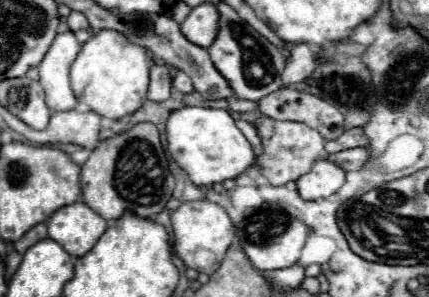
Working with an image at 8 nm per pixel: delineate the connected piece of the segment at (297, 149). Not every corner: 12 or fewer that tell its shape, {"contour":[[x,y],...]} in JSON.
{"contour":[[255,120],[259,166],[271,186],[295,182],[325,156],[303,122]]}

